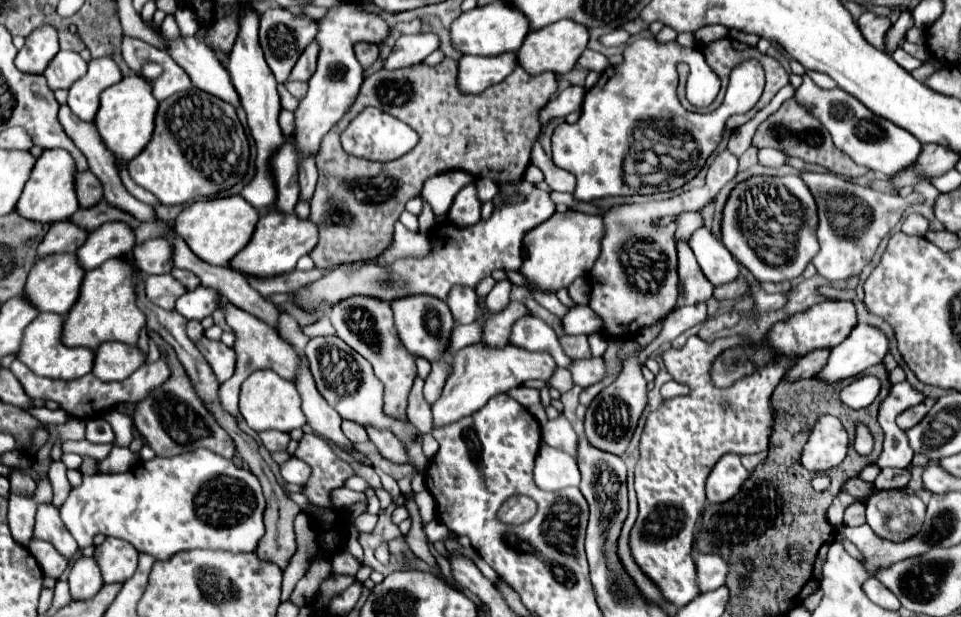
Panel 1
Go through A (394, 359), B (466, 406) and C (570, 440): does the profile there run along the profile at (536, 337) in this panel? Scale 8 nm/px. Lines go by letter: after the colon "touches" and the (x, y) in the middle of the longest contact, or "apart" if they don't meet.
A: apart
B: touches (536, 351)
C: apart

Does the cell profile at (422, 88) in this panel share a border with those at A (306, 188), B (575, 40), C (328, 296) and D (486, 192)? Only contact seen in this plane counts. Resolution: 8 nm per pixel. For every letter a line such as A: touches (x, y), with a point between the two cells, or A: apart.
A: touches (317, 178)
B: touches (538, 73)
C: touches (512, 184)
D: touches (489, 179)

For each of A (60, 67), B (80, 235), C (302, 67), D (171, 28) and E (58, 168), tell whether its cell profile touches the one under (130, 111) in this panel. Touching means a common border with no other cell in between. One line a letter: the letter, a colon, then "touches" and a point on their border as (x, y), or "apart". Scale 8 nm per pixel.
A: apart
B: apart
C: apart
D: apart
E: apart

